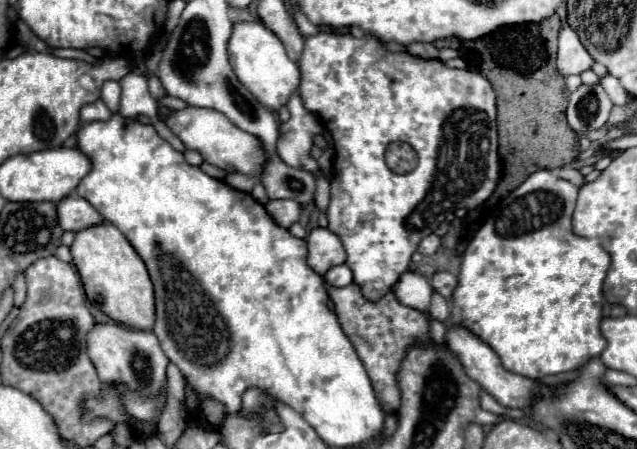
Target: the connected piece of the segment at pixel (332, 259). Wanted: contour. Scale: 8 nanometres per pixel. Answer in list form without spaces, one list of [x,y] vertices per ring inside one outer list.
[[[322,227],[312,229],[306,243],[308,243],[308,265],[320,275],[324,275],[330,267],[342,265],[346,261],[344,245],[340,237],[330,229]]]

